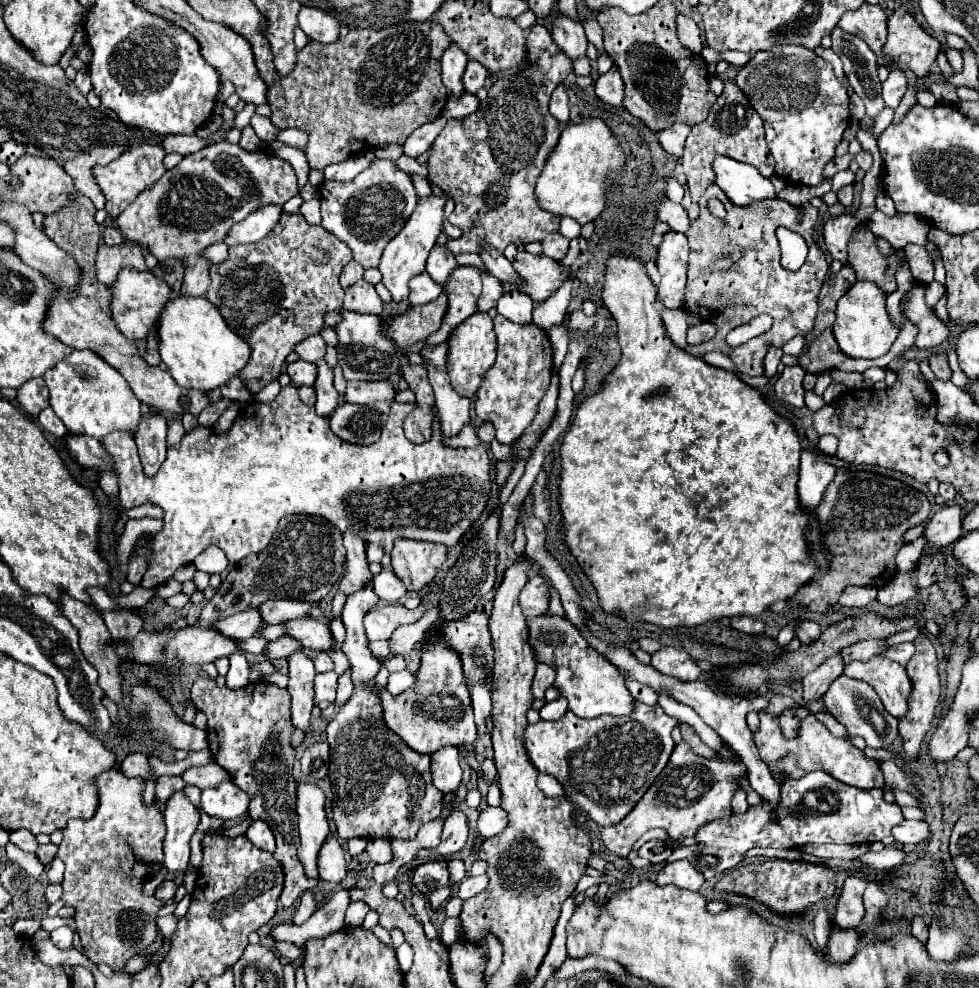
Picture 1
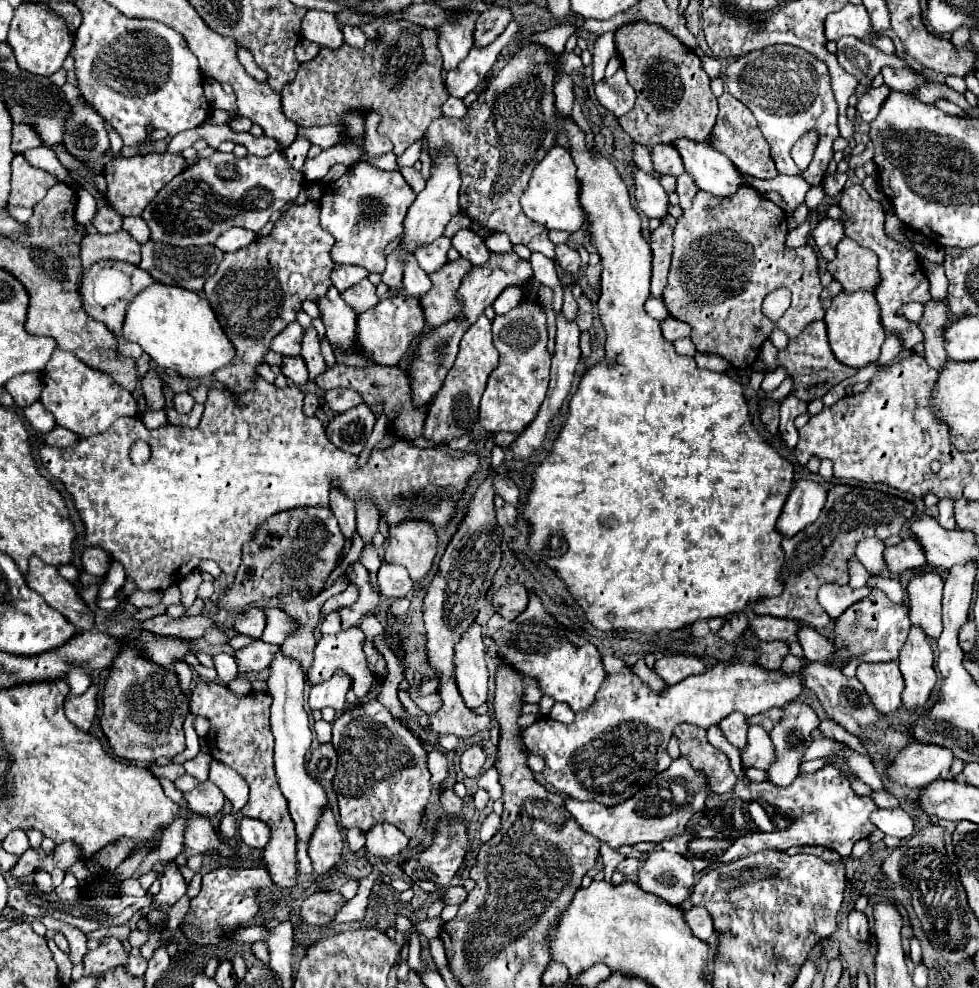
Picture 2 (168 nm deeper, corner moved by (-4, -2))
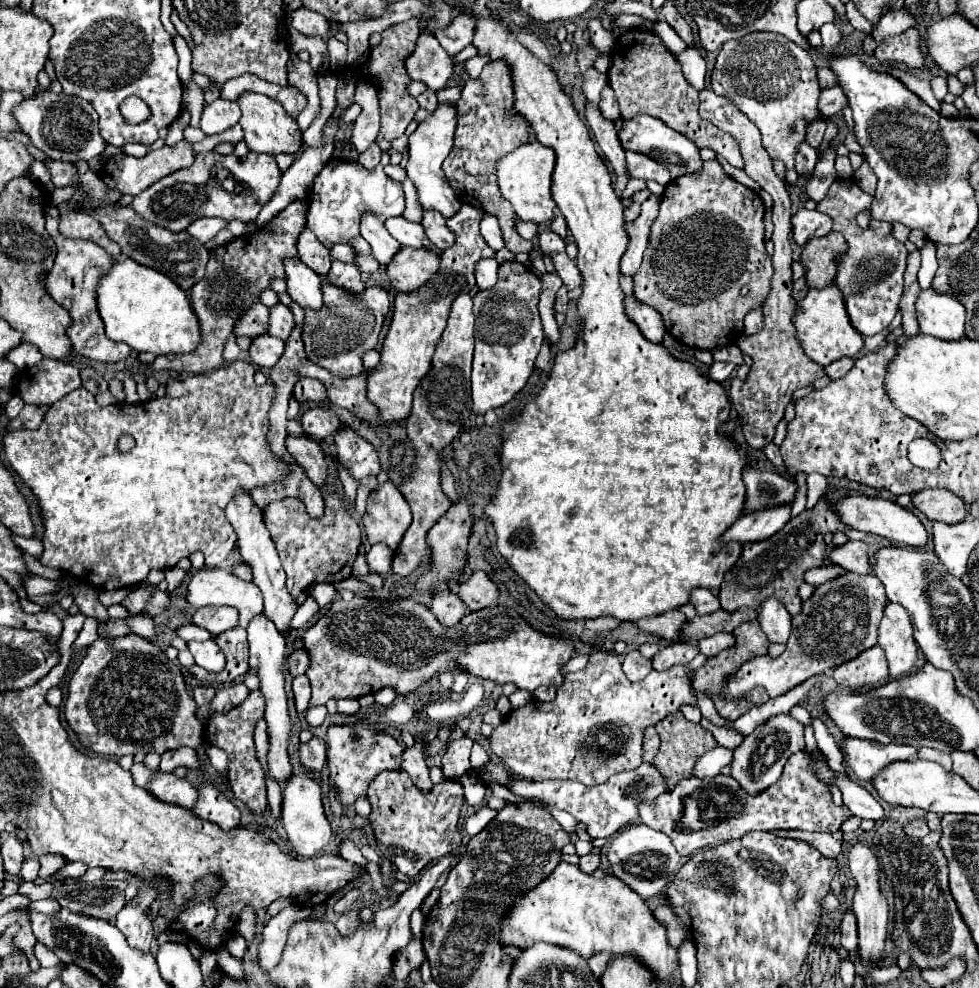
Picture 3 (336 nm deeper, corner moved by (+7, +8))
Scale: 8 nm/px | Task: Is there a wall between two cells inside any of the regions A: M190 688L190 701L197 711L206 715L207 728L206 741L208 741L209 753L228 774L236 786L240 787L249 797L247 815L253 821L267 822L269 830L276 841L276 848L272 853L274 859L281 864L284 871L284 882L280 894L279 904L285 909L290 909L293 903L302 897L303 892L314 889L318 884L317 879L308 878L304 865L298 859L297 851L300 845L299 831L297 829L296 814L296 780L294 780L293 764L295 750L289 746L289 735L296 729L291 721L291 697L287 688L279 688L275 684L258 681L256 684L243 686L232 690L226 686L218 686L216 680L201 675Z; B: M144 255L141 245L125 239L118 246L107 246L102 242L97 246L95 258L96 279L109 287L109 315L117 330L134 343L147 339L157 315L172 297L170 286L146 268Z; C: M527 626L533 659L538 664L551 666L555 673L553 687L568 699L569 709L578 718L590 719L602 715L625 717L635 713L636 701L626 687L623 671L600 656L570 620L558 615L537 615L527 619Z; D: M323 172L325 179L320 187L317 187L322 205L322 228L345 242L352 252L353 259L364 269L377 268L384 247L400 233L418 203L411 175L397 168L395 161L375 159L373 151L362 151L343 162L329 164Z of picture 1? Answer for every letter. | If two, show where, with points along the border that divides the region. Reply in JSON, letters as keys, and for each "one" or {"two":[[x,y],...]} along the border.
{"A":"one","B":{"two":[[147,270],[138,270],[133,266],[125,265],[115,275],[111,287]]},"C":"one","D":{"two":[[374,158],[361,171],[348,180],[325,179]]}}

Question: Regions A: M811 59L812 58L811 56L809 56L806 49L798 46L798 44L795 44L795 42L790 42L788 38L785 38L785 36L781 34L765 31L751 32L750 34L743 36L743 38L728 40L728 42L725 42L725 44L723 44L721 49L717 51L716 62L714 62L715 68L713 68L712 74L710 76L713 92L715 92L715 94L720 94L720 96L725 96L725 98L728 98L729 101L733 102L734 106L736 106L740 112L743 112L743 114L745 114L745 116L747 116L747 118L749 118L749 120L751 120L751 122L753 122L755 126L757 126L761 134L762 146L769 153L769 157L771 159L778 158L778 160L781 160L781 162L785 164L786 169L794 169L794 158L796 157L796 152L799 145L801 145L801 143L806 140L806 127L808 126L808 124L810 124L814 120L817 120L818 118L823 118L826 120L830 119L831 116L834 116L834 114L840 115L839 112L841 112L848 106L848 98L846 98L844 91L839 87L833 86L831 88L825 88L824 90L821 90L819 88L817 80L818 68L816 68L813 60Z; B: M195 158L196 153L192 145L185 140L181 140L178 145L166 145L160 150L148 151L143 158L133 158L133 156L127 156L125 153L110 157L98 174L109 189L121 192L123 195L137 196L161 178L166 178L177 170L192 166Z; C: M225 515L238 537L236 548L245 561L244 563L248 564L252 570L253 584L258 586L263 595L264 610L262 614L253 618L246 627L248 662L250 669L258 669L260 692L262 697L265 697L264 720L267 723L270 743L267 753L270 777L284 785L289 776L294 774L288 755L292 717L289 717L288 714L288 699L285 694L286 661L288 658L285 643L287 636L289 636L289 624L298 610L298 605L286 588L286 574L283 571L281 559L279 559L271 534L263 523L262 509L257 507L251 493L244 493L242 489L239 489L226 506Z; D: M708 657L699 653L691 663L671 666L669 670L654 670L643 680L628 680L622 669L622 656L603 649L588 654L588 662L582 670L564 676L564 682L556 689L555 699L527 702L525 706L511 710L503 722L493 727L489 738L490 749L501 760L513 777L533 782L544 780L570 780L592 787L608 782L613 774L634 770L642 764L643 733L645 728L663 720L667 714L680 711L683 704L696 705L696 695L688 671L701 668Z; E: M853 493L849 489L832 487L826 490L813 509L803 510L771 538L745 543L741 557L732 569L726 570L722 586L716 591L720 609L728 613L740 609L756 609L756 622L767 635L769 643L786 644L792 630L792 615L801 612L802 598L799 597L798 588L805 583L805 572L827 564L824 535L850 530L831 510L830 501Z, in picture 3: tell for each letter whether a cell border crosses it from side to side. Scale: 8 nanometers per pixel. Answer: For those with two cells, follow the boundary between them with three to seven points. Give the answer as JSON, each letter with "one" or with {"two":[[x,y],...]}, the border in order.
{"A":{"two":[[821,90],[817,99],[817,110],[820,117]]},"B":"one","C":{"two":[[262,613],[273,625],[286,636]]},"D":"one","E":{"two":[[756,609],[768,596],[773,596],[791,615]]}}

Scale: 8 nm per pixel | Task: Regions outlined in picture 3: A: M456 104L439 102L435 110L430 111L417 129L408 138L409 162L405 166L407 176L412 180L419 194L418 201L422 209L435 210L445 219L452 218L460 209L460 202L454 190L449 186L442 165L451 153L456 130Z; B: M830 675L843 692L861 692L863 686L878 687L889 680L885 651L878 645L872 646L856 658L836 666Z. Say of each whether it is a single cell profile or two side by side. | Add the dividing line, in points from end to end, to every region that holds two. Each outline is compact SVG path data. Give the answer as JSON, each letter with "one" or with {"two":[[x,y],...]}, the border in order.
{"A":"one","B":"one"}

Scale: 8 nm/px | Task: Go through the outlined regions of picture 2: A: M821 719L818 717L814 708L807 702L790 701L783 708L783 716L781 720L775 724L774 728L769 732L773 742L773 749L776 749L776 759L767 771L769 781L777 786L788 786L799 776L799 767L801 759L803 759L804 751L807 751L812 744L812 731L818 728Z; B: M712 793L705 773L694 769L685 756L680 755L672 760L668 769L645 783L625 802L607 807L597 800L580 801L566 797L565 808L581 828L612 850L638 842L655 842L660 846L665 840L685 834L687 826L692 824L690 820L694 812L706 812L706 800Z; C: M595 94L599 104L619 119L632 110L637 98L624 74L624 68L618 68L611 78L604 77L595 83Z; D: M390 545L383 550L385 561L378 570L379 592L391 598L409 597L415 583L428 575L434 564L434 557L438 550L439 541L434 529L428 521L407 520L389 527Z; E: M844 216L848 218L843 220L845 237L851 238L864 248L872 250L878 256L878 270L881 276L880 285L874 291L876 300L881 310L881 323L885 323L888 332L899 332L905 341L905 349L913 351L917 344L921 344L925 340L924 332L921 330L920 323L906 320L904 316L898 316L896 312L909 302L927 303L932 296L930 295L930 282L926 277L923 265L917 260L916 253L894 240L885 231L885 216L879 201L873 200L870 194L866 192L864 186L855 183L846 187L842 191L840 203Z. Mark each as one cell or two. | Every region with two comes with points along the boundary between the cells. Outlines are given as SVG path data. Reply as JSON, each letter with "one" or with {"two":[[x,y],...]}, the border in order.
{"A":"one","B":"one","C":"one","D":{"two":[[384,562],[391,562],[402,566],[409,577],[415,582]]},"E":"one"}

